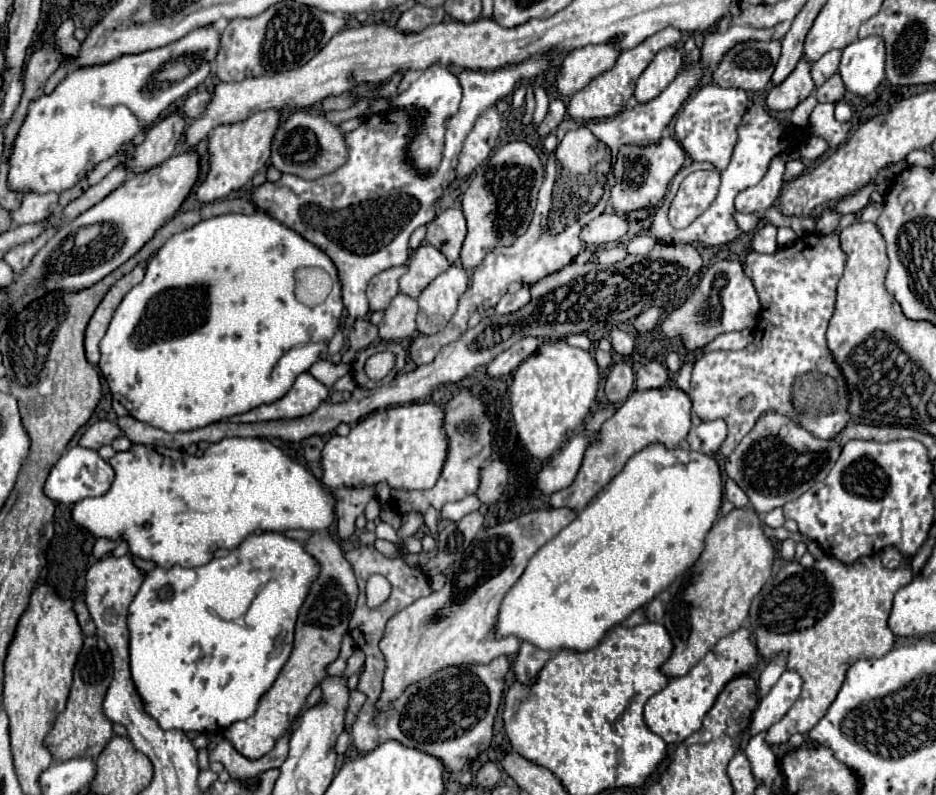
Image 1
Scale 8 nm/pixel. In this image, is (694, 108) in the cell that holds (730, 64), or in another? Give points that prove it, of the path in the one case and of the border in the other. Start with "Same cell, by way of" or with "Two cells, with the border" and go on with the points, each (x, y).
Two cells, with the border (713, 82), (724, 88), (744, 89), (746, 92), (750, 94)

